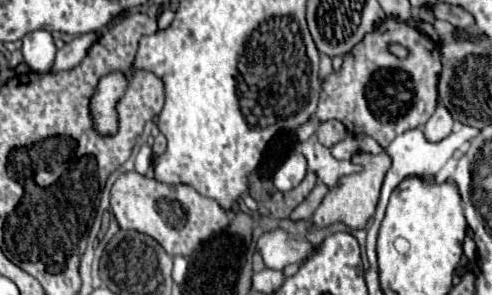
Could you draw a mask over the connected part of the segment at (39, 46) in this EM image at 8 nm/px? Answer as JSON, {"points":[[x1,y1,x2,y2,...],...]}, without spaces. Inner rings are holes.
{"points":[[35,31,35,33,27,33,23,37,23,59,25,63,37,71,37,73,47,73,53,65,57,47,53,43,53,37,49,31]]}

